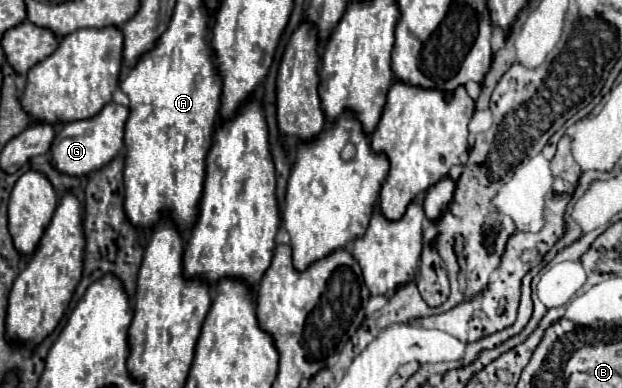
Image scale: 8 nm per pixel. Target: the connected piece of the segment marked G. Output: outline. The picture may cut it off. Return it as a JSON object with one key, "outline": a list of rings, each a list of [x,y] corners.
{"outline":[[[106,103],[102,107],[102,111],[90,119],[80,119],[80,121],[72,121],[72,123],[64,123],[56,137],[54,143],[50,147],[50,159],[52,165],[60,171],[64,171],[66,175],[88,175],[100,167],[104,167],[106,163],[110,163],[116,153],[122,149],[124,145],[124,127],[128,121],[130,109],[118,103]]]}

